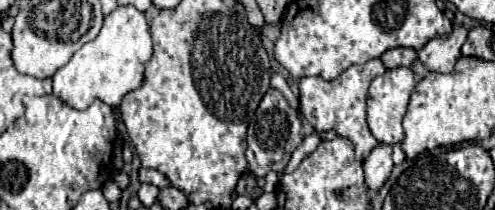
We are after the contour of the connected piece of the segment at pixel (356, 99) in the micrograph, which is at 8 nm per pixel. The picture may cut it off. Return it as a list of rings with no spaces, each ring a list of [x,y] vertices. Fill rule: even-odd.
[[[370,60],[364,66],[352,66],[344,70],[336,80],[324,82],[320,78],[304,78],[298,80],[300,88],[300,102],[302,102],[302,112],[308,122],[316,130],[336,130],[338,136],[350,138],[354,144],[354,152],[358,160],[366,160],[370,150],[378,144],[378,140],[370,134],[367,124],[366,101],[370,80],[382,74],[382,60]]]

